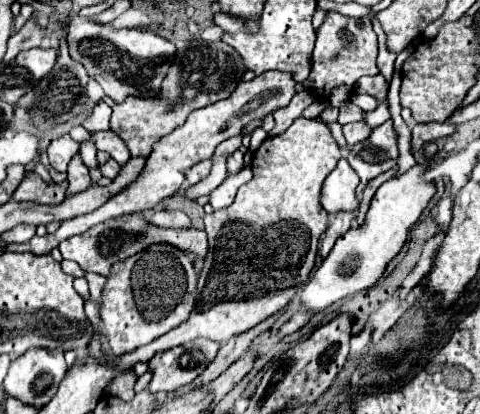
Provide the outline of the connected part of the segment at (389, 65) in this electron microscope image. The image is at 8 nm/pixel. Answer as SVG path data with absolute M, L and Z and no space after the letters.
M372 19L374 21L374 31L378 35L378 41L380 41L380 53L378 53L378 67L380 67L380 73L390 81L392 79L392 71L394 71L394 59L396 59L396 53L388 51L386 47L386 35L380 27L380 21L378 19Z

